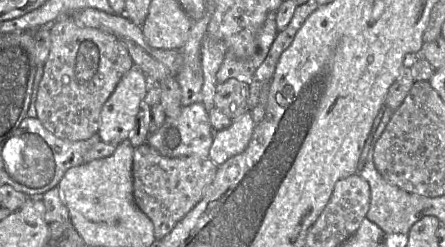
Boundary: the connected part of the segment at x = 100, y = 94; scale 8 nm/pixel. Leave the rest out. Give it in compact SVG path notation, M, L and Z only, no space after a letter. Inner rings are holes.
M61 16L50 24L51 48L44 65L36 98L37 118L56 137L71 142L87 140L98 133L104 103L122 77L135 65L126 46L115 36L78 24L72 16Z

